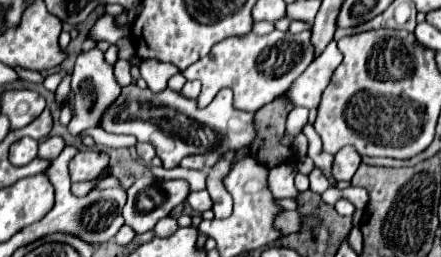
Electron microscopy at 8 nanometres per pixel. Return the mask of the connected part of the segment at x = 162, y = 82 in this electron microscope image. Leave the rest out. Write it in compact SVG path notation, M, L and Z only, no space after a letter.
M143 61L141 63L141 77L147 81L149 89L155 93L161 93L167 89L167 81L177 75L179 69L175 65L159 63L159 61Z

